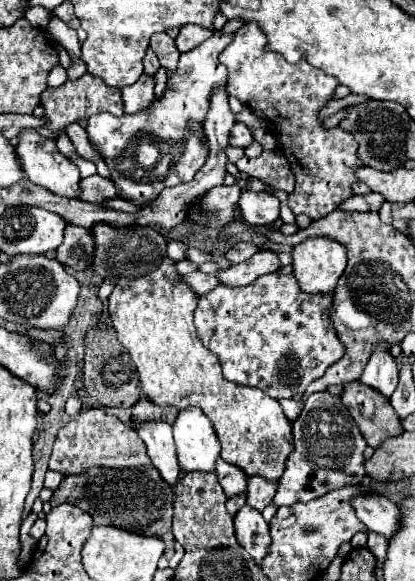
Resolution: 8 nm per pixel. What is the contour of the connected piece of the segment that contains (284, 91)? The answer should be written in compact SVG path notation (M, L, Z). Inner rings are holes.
M246 23L232 35L232 43L220 53L220 63L228 69L228 95L250 109L264 111L266 117L276 123L272 133L278 141L278 149L296 175L296 187L288 195L292 213L304 213L316 221L334 211L338 203L352 195L350 185L356 181L354 169L362 165L356 157L358 143L354 137L340 131L340 127L324 129L318 119L318 111L332 99L338 85L336 79L318 73L318 69L306 61L292 65L281 54L266 51L266 35L256 23Z

